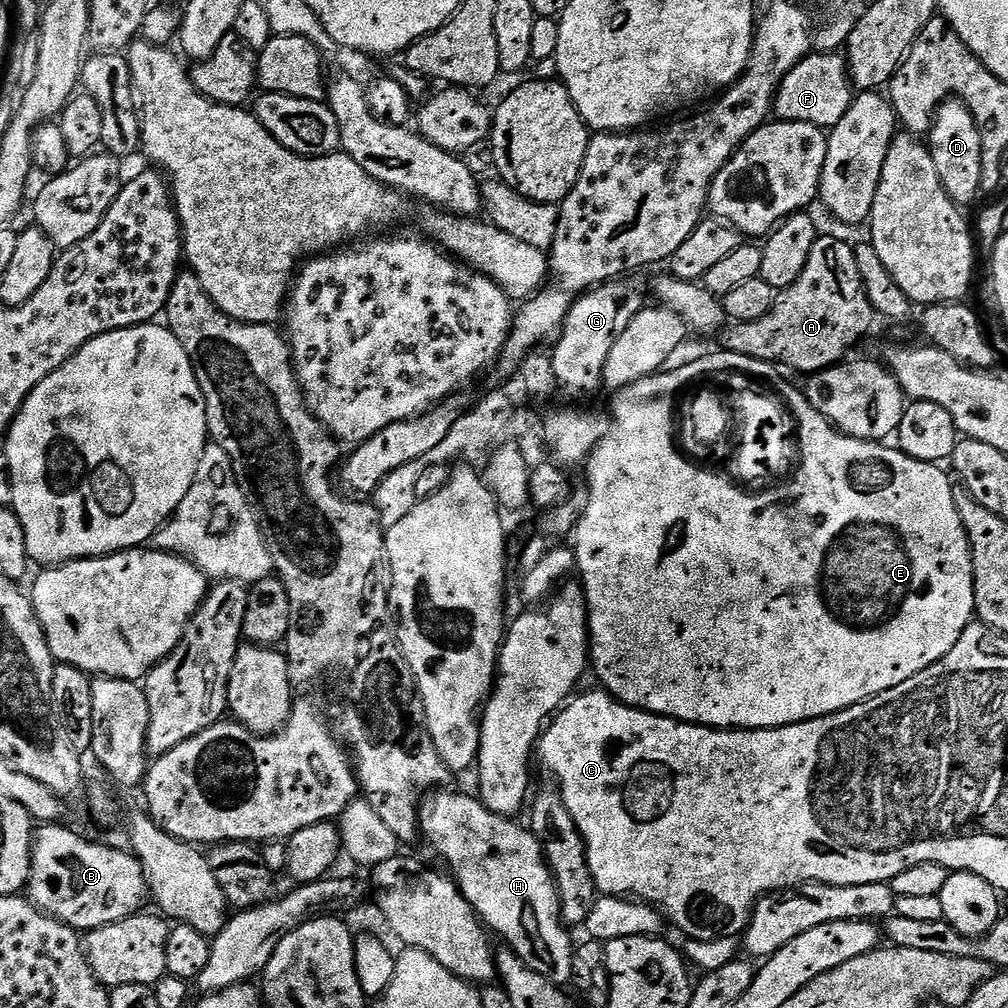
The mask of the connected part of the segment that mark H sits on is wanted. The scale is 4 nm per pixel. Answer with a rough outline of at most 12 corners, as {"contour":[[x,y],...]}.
{"contour":[[433,790],[423,839],[526,966],[572,980],[536,835],[475,795]]}

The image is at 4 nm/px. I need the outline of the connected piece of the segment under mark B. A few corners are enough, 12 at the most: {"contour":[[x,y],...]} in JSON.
{"contour":[[37,827],[26,898],[77,930],[137,915],[131,851]]}

